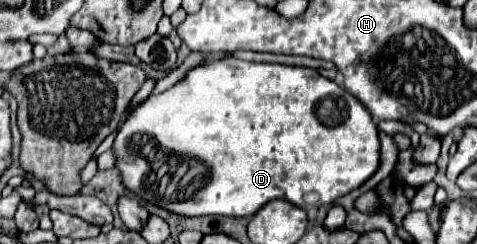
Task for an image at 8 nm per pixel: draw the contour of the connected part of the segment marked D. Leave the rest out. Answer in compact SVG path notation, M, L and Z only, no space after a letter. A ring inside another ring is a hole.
M230 56L230 58L222 58L222 60L214 60L214 62L208 62L208 64L200 64L200 66L196 66L196 68L192 68L192 70L190 70L190 72L188 72L188 74L186 74L186 76L184 76L184 78L182 78L182 80L178 80L178 82L176 82L176 84L174 84L174 86L172 86L172 88L168 88L168 90L164 90L164 92L160 92L160 94L150 94L150 96L148 96L148 98L146 98L146 100L144 100L144 102L140 102L140 104L138 104L138 106L136 106L136 108L132 108L132 110L130 110L130 112L128 112L128 118L126 118L126 120L124 120L124 122L122 122L122 126L120 126L120 130L118 130L118 134L116 134L116 138L114 138L114 144L112 144L112 152L114 152L114 158L116 158L116 168L118 168L118 172L120 172L120 182L122 182L122 186L124 186L124 188L126 188L126 190L128 190L128 192L132 192L132 194L134 194L134 196L136 196L136 198L142 198L142 200L146 200L146 202L152 202L152 204L156 204L156 206L160 206L160 208L164 208L164 210L168 210L168 212L174 212L174 214L178 214L178 216L186 216L186 218L196 218L196 216L238 216L238 218L246 218L246 216L254 216L254 214L256 214L256 212L258 212L258 210L260 210L260 208L262 208L262 206L264 206L264 204L268 204L268 202L270 202L270 200L276 200L276 198L282 198L282 200L288 200L288 202L290 202L290 204L294 204L294 206L298 206L298 208L304 208L304 210L310 210L310 208L320 208L320 206L322 206L322 204L332 204L332 202L334 202L334 200L336 200L336 198L340 198L340 196L344 196L344 194L348 194L348 192L352 192L352 190L354 190L354 188L358 188L358 186L362 186L362 184L364 184L364 180L368 180L368 178L370 178L370 176L372 176L372 174L374 174L374 172L376 172L376 168L378 168L378 162L380 162L380 140L378 140L378 128L376 128L376 124L374 124L374 122L372 122L372 116L370 116L370 114L368 114L368 110L366 110L366 108L364 108L364 106L362 106L362 104L360 104L360 100L356 100L356 98L354 98L354 96L352 96L352 94L350 94L350 92L348 92L348 90L344 90L344 88L340 88L340 86L338 86L338 84L336 84L336 82L334 82L334 80L328 80L328 78L324 78L324 76L320 76L320 74L318 74L318 70L312 70L312 68L298 68L298 66L282 66L282 64L256 64L256 62L246 62L246 60L238 60L238 58L232 58L232 56ZM156 154L158 154L158 156L162 156L162 158L164 158L164 160L162 160L162 162L158 162L158 160L156 160ZM184 160L186 160L186 162L192 162L192 160L200 160L200 162L202 162L202 164L204 164L204 166L206 166L206 168L208 168L208 172L184 172Z

